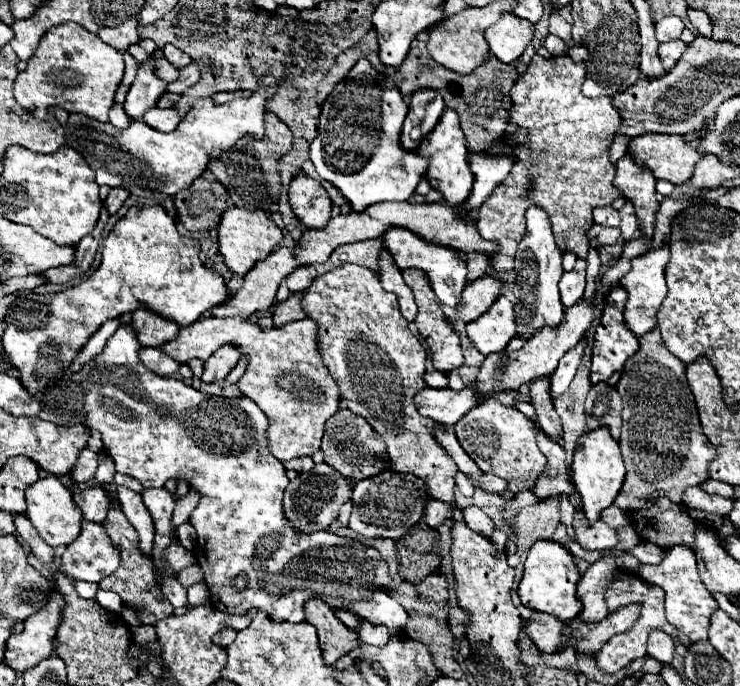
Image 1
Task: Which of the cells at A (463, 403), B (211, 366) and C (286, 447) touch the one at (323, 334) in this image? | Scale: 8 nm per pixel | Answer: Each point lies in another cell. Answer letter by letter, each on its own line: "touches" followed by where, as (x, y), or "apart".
A: touches (420, 412)
B: apart
C: touches (324, 361)

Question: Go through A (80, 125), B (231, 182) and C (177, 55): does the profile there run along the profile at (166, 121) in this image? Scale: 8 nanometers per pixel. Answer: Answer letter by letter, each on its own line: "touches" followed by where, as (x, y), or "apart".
A: touches (159, 130)
B: apart
C: apart

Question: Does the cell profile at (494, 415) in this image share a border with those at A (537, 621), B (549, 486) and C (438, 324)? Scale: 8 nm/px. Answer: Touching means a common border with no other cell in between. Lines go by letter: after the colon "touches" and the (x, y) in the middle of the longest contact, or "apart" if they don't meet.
A: apart
B: touches (543, 455)
C: apart

